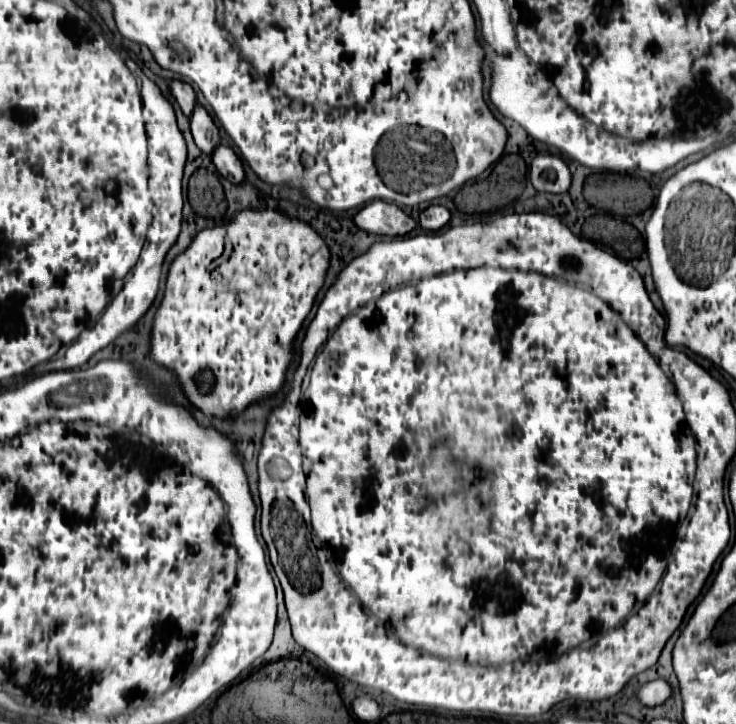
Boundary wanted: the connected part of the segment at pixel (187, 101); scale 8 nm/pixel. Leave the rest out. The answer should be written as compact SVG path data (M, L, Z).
M171 81L169 89L171 89L171 95L177 99L177 103L179 103L181 111L183 111L183 113L189 117L191 109L195 107L195 91L193 91L193 87L191 87L189 83Z

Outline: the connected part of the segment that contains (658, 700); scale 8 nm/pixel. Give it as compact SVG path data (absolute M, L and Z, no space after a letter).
M655 679L655 681L649 681L645 685L639 687L637 691L637 697L643 705L647 707L655 707L655 705L661 705L667 697L671 695L671 685L663 679Z

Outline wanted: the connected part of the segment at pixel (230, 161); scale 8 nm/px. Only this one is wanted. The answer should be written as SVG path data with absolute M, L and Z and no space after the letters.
M217 143L217 147L211 153L211 159L213 159L217 171L225 179L229 179L231 183L243 183L245 173L241 171L241 161L239 161L239 157L233 153L233 149L229 145Z

